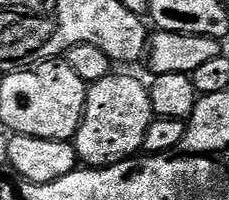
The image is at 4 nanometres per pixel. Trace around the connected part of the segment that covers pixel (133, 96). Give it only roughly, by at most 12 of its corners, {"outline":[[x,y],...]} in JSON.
{"outline":[[114,72],[85,91],[77,157],[104,168],[142,153],[148,85]]}

